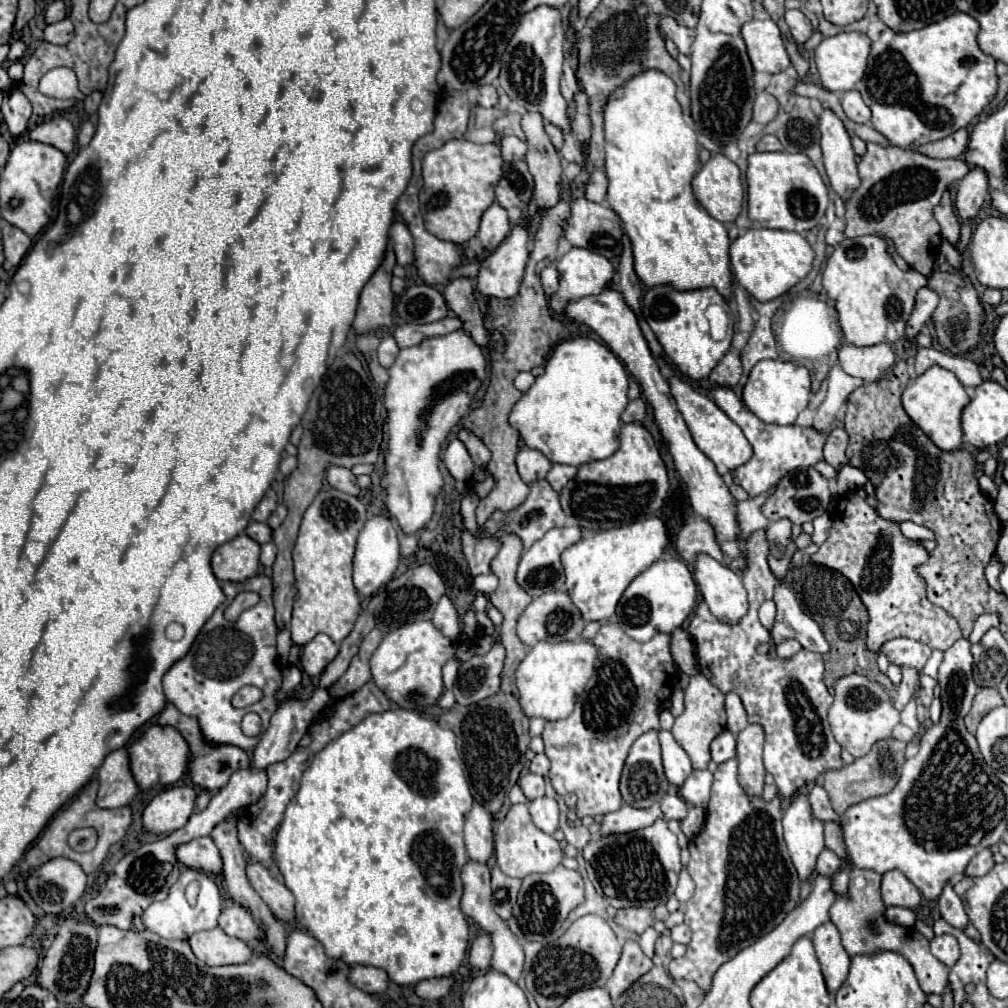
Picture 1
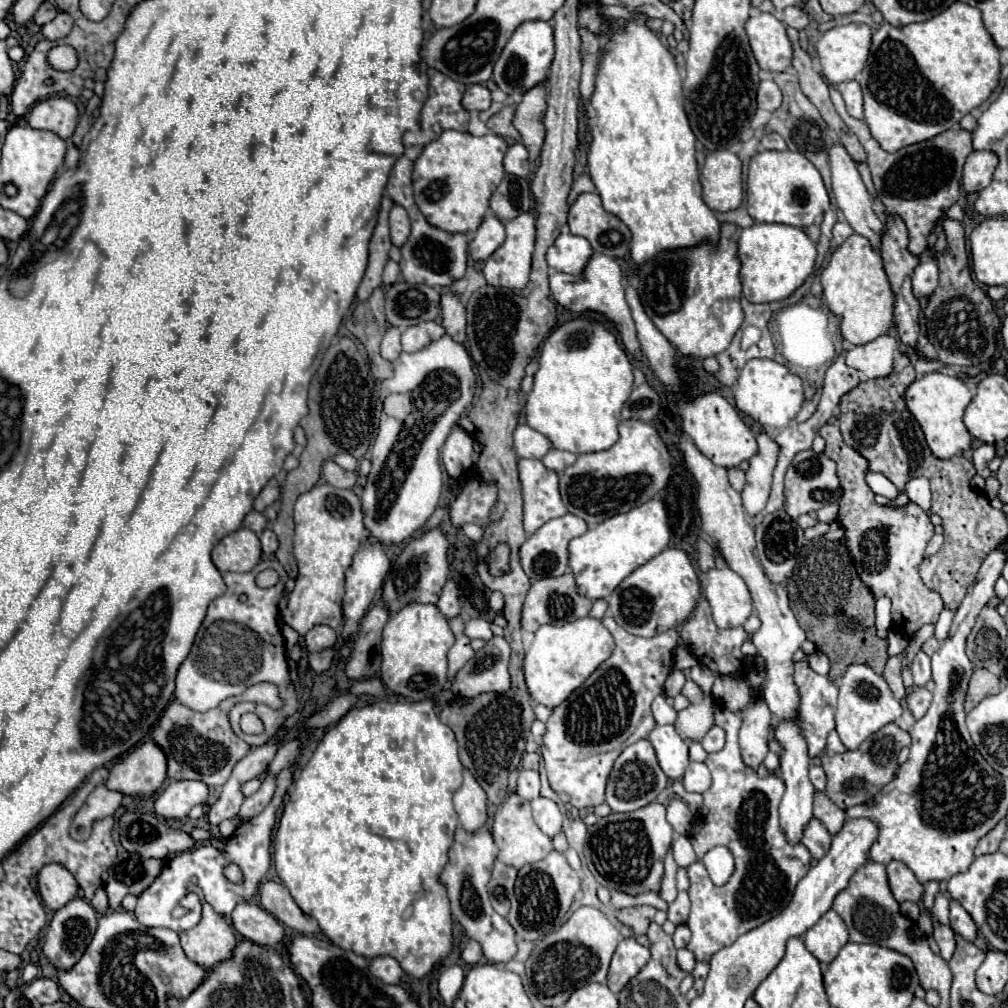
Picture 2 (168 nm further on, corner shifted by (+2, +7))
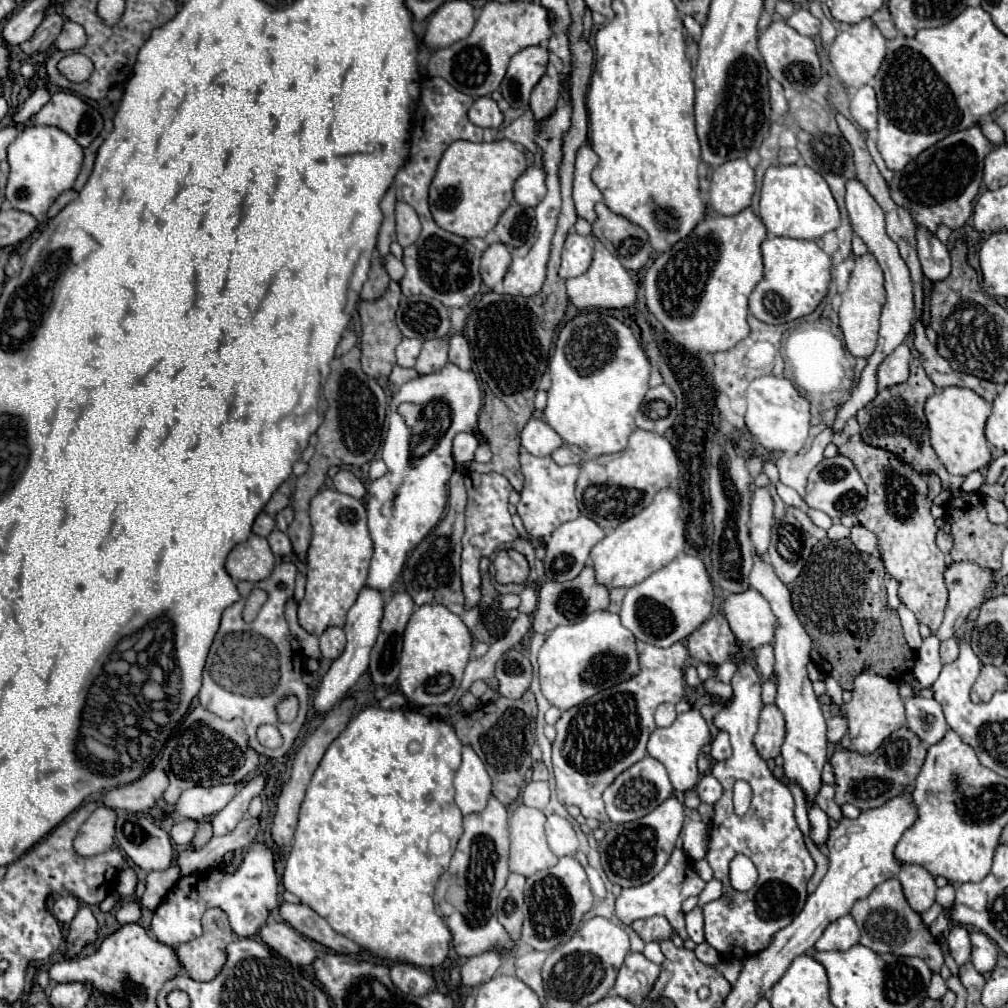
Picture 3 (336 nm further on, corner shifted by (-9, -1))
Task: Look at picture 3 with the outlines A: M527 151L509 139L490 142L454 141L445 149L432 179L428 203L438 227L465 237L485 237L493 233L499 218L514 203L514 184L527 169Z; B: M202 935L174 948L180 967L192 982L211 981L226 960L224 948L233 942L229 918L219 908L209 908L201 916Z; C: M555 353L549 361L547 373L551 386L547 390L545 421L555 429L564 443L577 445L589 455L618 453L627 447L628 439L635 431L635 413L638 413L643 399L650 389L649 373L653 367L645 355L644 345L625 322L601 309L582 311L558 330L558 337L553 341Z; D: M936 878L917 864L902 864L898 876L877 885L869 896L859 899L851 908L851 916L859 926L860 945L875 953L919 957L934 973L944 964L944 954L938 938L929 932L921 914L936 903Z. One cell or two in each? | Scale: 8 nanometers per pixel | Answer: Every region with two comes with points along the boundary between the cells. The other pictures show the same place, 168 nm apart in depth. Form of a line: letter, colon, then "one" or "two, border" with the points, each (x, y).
A: one
B: one
C: one
D: two, border (898, 877), (908, 904), (920, 914)

